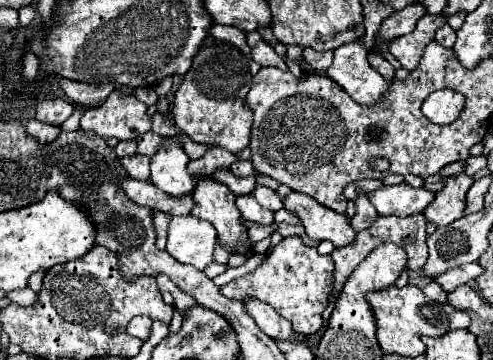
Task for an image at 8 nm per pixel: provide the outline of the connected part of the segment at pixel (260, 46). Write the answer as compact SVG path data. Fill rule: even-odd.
M255 31L247 33L247 45L251 47L253 61L257 61L259 65L263 65L263 67L277 67L277 69L283 69L283 71L287 69L285 61L279 55L275 55L275 49L269 43L265 43Z

